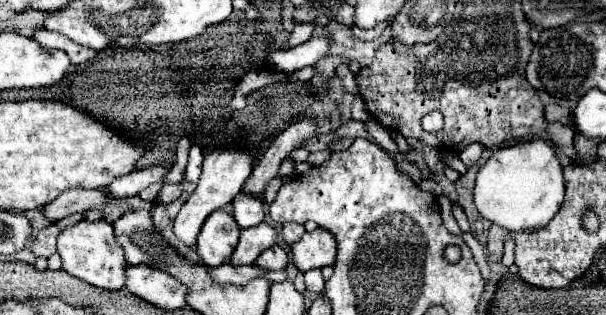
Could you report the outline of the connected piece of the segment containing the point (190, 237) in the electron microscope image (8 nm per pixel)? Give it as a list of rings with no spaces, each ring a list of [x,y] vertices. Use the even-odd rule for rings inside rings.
[[[226,147],[224,151],[212,151],[210,155],[206,155],[196,191],[188,197],[188,201],[182,205],[180,213],[174,219],[174,235],[178,237],[178,241],[182,241],[188,247],[194,247],[198,233],[200,233],[204,221],[208,219],[208,215],[212,211],[222,209],[224,205],[228,205],[240,193],[240,189],[242,189],[246,177],[250,177],[250,173],[252,173],[252,155],[242,153],[236,147]]]

